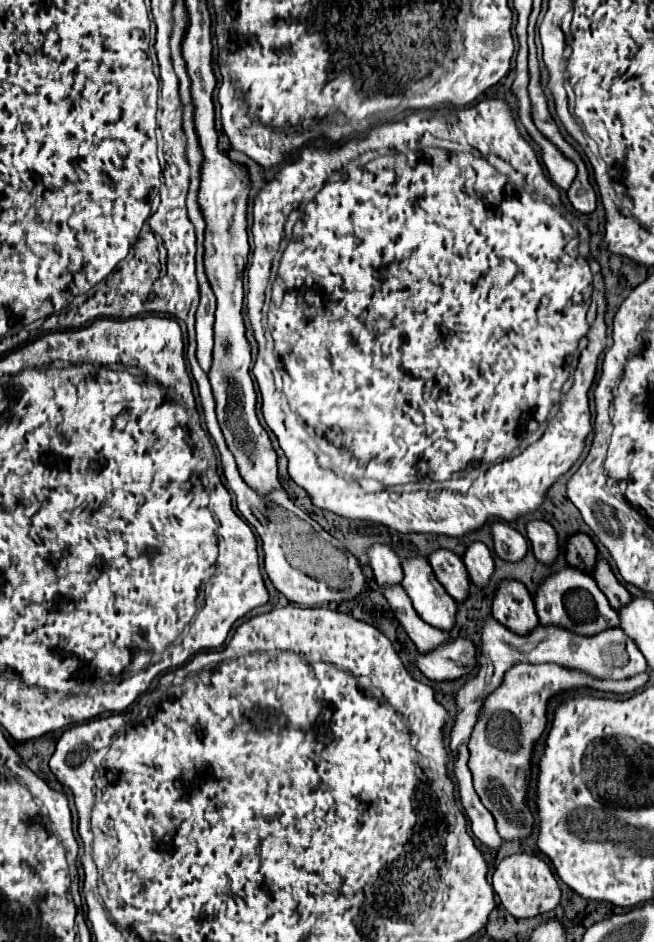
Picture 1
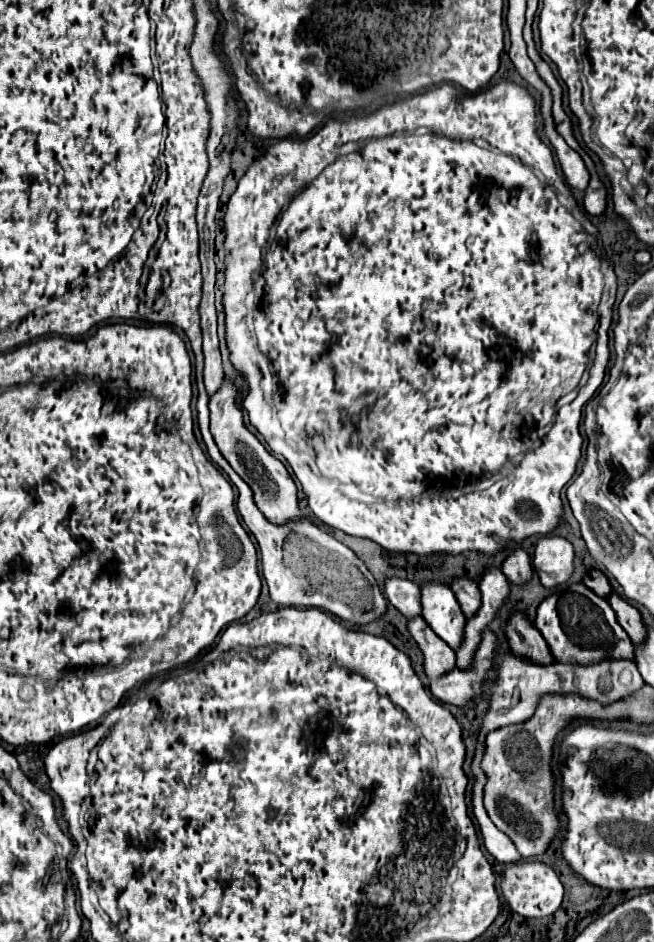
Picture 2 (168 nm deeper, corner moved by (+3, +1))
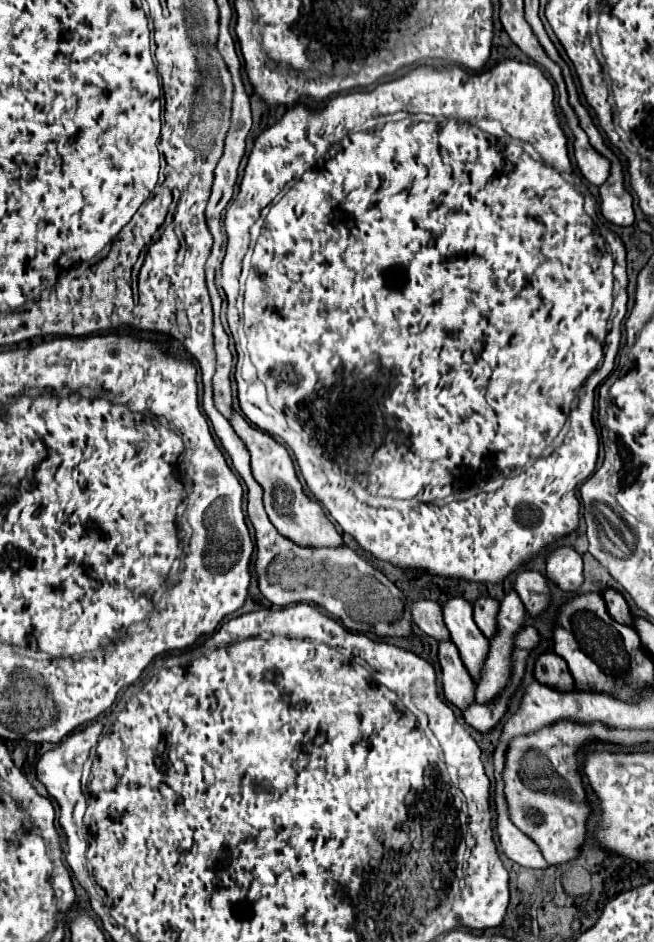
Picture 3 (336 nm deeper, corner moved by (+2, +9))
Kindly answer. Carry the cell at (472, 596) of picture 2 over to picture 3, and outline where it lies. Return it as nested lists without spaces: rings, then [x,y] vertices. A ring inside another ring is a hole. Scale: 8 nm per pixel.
[[[477,598],[473,602],[473,618],[475,624],[479,626],[479,630],[489,638],[489,634],[493,634],[493,614],[497,614],[497,600],[493,598]]]

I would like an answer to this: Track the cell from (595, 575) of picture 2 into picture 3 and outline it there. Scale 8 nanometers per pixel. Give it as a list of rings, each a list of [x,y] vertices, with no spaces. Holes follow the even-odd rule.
[[[607,588],[607,590],[603,592],[603,598],[605,598],[605,602],[607,602],[609,614],[611,614],[617,622],[627,624],[627,626],[633,624],[633,622],[631,622],[631,612],[629,612],[629,608],[627,608],[627,602],[625,602],[625,598],[623,598],[617,590]]]

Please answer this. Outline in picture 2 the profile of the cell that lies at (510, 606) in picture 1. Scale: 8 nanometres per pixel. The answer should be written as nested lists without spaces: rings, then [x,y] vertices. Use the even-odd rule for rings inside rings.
[[[516,612],[508,626],[506,626],[506,636],[510,640],[510,648],[516,656],[528,658],[532,662],[540,662],[540,664],[548,664],[554,662],[548,644],[544,642],[544,638],[538,634],[538,630],[526,620],[526,616],[522,612]]]

